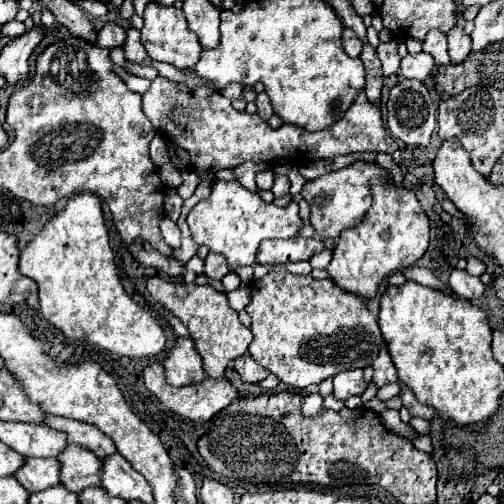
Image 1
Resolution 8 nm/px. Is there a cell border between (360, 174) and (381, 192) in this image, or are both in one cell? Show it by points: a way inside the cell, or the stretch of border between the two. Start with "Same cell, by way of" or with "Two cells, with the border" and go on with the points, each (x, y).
Two cells, with the border (338, 239), (338, 236), (344, 230), (354, 228), (357, 221), (362, 220), (364, 214), (370, 209), (372, 205), (371, 181), (374, 178), (392, 180)

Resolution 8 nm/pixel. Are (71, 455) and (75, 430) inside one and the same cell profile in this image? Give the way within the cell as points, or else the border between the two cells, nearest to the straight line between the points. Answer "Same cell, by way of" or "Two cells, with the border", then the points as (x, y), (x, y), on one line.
Two cells, with the border (69, 443), (74, 443), (78, 446), (81, 446), (82, 448), (88, 449), (90, 452), (93, 452), (93, 455), (96, 455), (98, 458), (102, 459)

